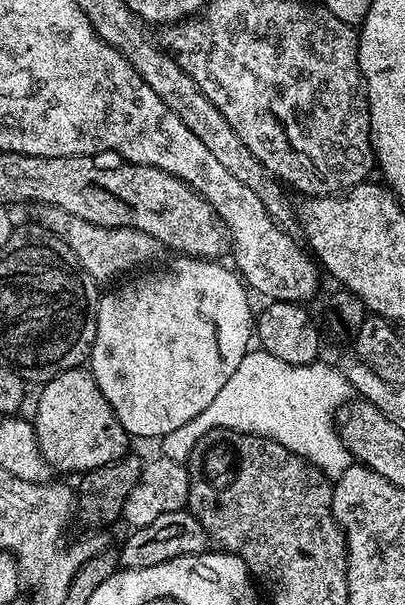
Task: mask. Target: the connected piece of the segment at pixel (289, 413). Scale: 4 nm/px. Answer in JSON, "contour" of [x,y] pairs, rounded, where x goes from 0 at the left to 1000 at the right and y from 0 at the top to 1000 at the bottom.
{"contour":[[[617,577],[551,643],[541,643],[531,663],[521,663],[491,689],[472,689],[462,702],[442,702],[442,709],[422,709],[422,716],[398,721],[395,750],[435,765],[457,765],[489,734],[523,721],[523,712],[538,706],[546,716],[647,719],[674,726],[790,772],[805,785],[840,785],[867,770],[867,754],[802,684],[867,653],[867,641],[835,612],[822,608],[820,613],[798,600],[785,597],[758,607],[731,607],[689,597],[689,590],[669,590],[657,580]]]}

